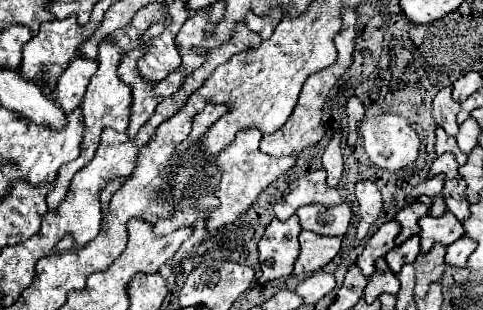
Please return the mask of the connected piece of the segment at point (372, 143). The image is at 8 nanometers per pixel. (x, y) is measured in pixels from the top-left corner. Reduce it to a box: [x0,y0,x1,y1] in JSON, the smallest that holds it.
[360,114,420,172]

